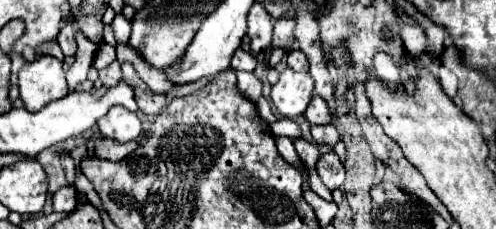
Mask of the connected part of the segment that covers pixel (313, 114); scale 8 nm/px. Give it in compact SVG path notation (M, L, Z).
M312 97L304 117L308 119L310 125L328 125L332 121L332 115L330 115L330 109L326 105L326 101L322 97Z

